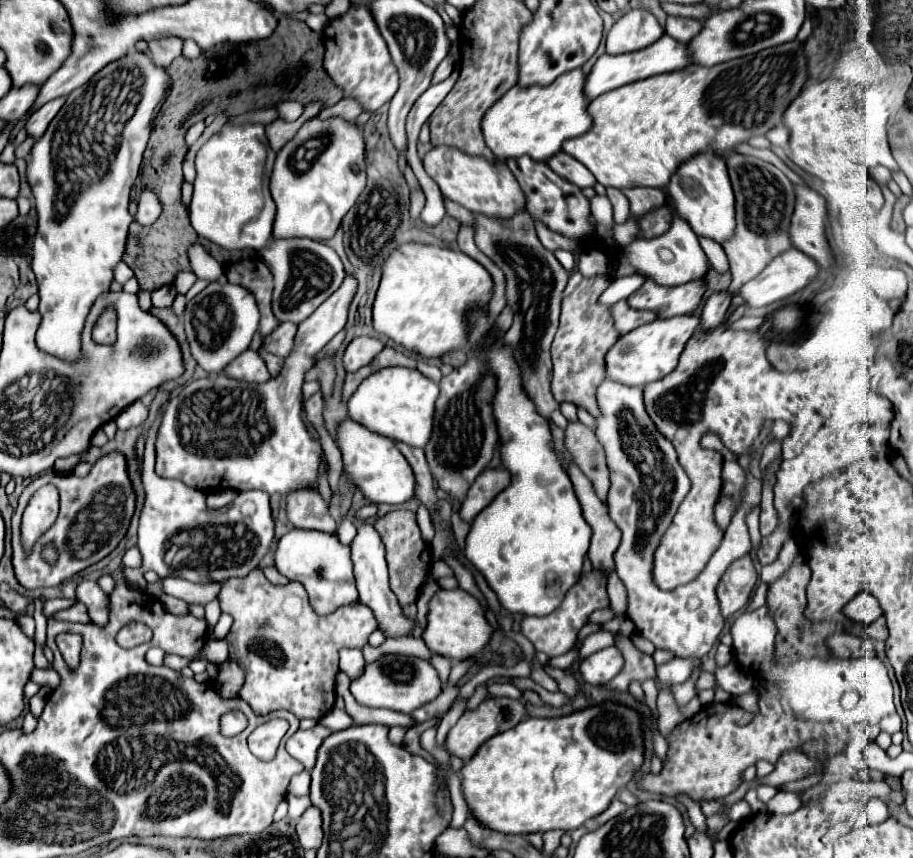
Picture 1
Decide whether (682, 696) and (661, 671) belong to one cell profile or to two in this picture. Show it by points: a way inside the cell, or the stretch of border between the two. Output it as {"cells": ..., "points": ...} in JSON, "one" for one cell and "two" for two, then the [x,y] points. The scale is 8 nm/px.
{"cells":"two","points":[[671,685],[679,686],[683,683],[686,683],[691,678],[694,669],[698,668],[698,666],[701,665]]}

